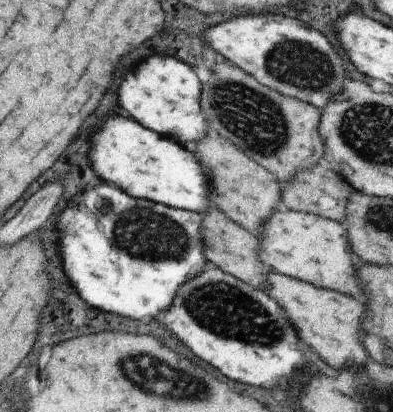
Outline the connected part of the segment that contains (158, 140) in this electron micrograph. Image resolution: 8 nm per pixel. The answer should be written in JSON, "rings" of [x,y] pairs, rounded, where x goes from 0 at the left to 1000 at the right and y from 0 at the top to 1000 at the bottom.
{"rings":[[[275,286],[234,335],[234,413],[270,442],[295,447],[310,466],[422,502],[519,522],[539,498],[532,427],[478,357],[415,328],[361,311],[326,286]]]}

